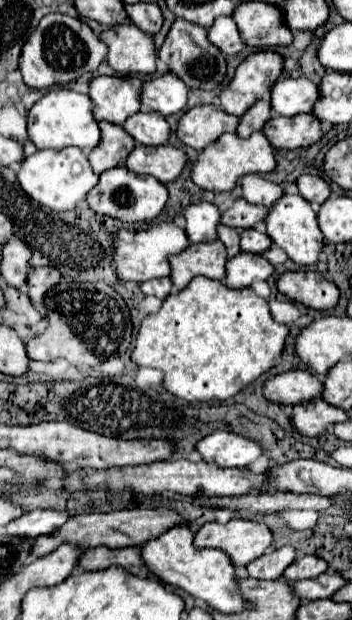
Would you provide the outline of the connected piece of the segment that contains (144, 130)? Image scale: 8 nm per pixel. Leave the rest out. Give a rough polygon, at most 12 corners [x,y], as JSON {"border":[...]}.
{"border":[[140,111],[124,123],[136,143],[168,143],[168,121],[160,113]]}

